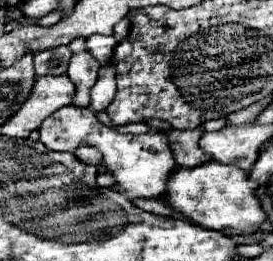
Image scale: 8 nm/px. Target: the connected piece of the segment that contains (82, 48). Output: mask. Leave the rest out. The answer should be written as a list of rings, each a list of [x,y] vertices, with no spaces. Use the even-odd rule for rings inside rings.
[[[75,38],[73,42],[69,42],[71,60],[69,60],[69,66],[67,66],[67,76],[77,86],[77,96],[75,96],[73,104],[81,106],[81,108],[89,106],[89,90],[97,82],[97,72],[99,72],[99,66],[101,66],[91,56],[85,42],[87,42],[85,38]]]

